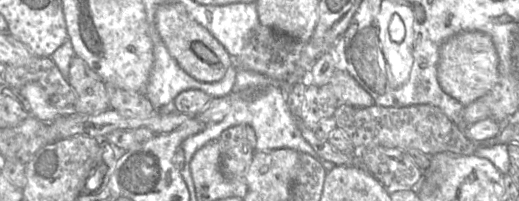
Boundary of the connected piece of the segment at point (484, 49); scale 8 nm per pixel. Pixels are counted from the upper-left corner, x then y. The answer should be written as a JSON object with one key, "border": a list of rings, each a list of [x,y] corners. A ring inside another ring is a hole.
{"border":[[[464,31],[448,38],[442,45],[438,80],[442,89],[464,106],[485,95],[498,81],[499,57],[492,38],[480,31]]]}

